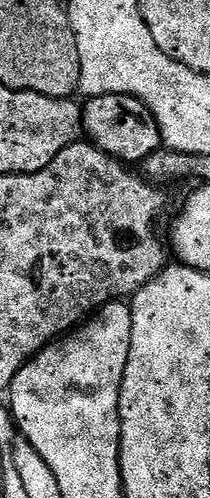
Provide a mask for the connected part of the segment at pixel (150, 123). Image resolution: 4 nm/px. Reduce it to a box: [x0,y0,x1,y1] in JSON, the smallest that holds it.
[82,94,163,163]

